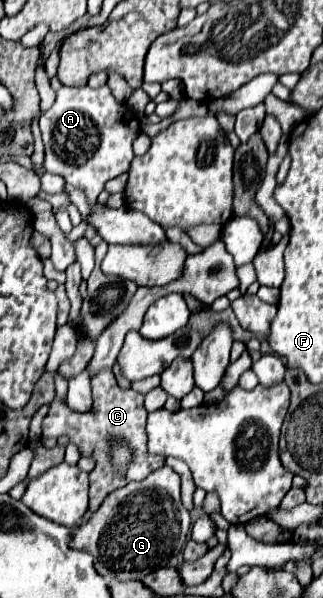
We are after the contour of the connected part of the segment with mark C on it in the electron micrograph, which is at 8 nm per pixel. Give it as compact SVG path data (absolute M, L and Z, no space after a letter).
M112 369L100 371L92 377L92 395L94 395L94 411L92 413L76 413L72 411L66 401L54 397L50 403L48 415L42 421L42 437L60 437L68 435L72 443L76 443L84 457L96 459L96 469L90 473L90 507L102 503L106 493L114 491L112 487L126 485L122 475L118 471L110 471L110 453L106 453L106 443L110 439L122 439L130 445L134 463L140 461L140 465L148 465L150 471L161 467L160 457L151 455L146 451L146 415L144 409L144 395L132 391L132 389L120 389Z

